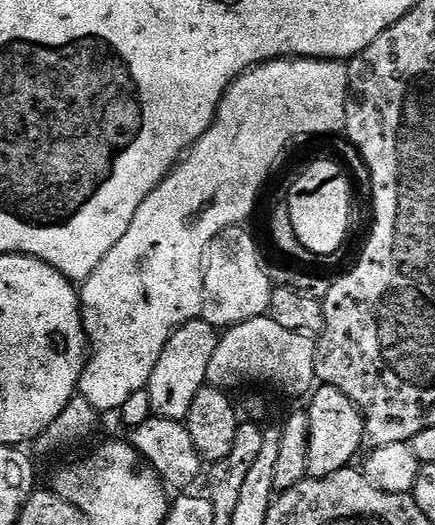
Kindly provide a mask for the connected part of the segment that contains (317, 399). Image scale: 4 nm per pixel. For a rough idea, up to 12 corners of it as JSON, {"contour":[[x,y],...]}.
{"contour":[[323,385],[306,406],[309,478],[353,464],[364,420]]}

